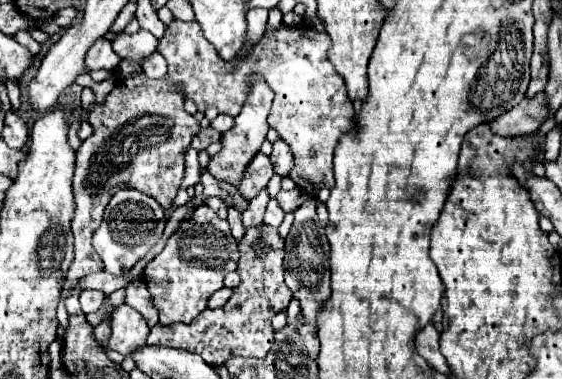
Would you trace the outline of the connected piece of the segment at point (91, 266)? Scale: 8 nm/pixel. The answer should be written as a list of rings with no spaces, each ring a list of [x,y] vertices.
[[[141,73],[121,79],[107,95],[105,103],[93,105],[87,117],[93,127],[93,135],[77,149],[73,177],[77,209],[71,225],[75,257],[65,279],[63,299],[69,295],[69,287],[73,287],[77,279],[103,269],[103,261],[91,245],[91,235],[99,227],[113,193],[121,187],[133,187],[151,195],[163,209],[169,209],[185,175],[185,153],[193,135],[199,133],[199,121],[183,109],[183,89],[179,85],[171,85],[167,75],[161,79],[149,79]]]

